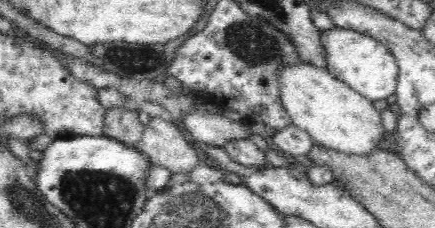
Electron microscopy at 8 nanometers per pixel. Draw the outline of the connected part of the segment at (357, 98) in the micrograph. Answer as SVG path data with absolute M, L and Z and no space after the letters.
M305 61L287 63L279 71L280 99L292 124L304 130L315 143L350 155L365 156L380 149L383 124L373 101L336 80L330 72Z

